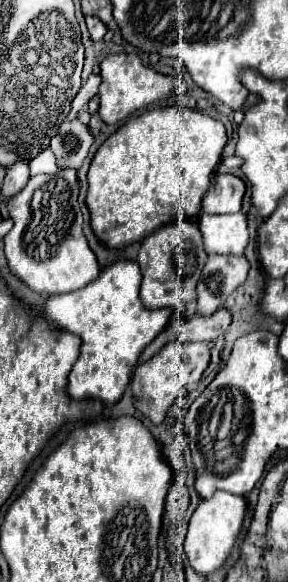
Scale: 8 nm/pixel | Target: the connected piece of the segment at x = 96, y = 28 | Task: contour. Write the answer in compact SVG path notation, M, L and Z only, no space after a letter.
M86 17L86 25L88 25L90 37L92 37L94 41L100 41L100 39L106 35L106 31L108 31L108 27L106 27L98 17Z

